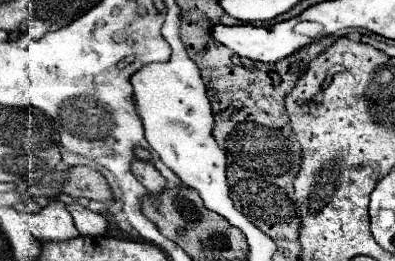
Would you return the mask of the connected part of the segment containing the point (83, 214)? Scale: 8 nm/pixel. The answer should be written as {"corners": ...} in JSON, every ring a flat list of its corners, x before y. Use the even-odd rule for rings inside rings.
{"corners":[[72,202,72,204,66,204,66,210,72,214,74,218,74,224,78,228,80,234,90,234,90,236,102,236,106,232,106,218,102,214,96,214,88,208,84,208,82,204,78,202]]}

